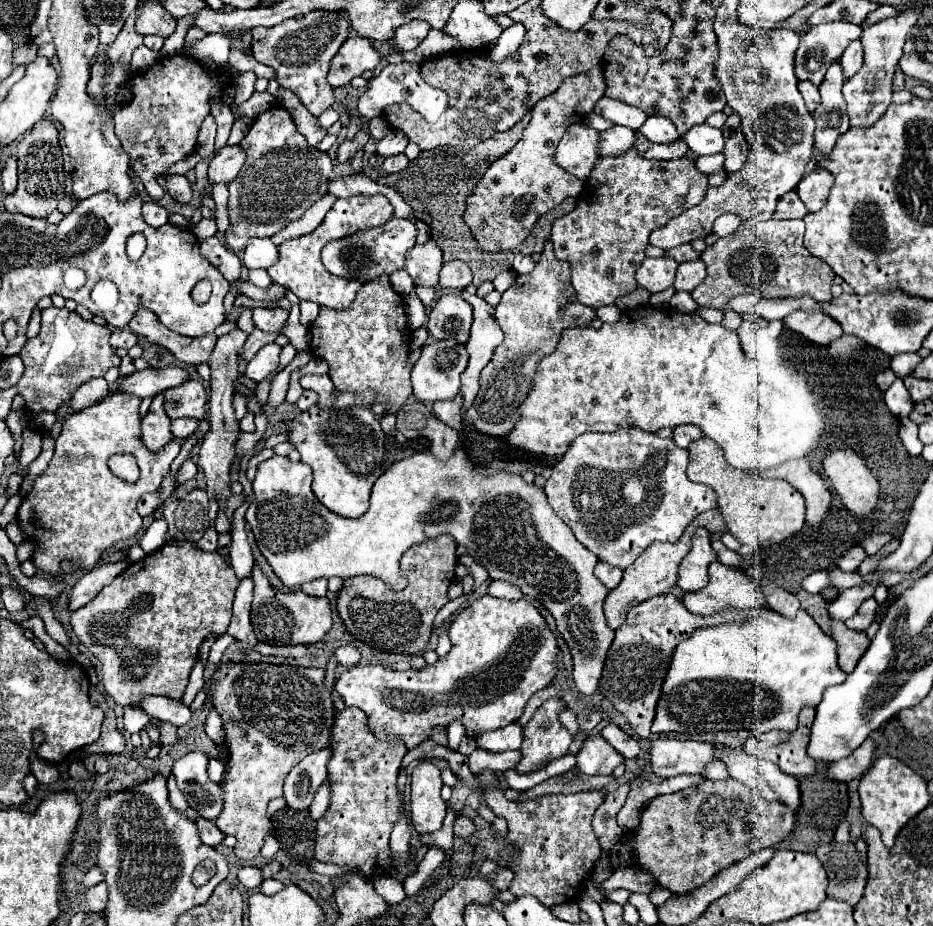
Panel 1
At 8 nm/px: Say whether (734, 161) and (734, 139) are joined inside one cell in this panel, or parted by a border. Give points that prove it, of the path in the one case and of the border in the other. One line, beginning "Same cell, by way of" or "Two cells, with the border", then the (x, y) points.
Same cell, by way of (732, 150)

